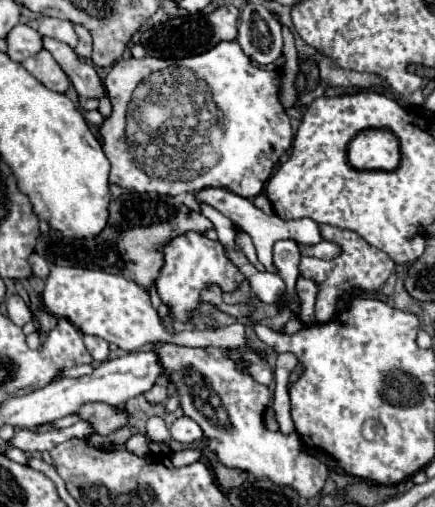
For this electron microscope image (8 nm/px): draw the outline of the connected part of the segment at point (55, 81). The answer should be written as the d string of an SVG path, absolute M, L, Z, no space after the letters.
M41 50L39 54L27 58L23 62L23 66L43 84L47 86L49 90L53 92L67 92L69 88L69 78L67 74L61 70L61 66L55 62L55 58L47 52L47 50Z

